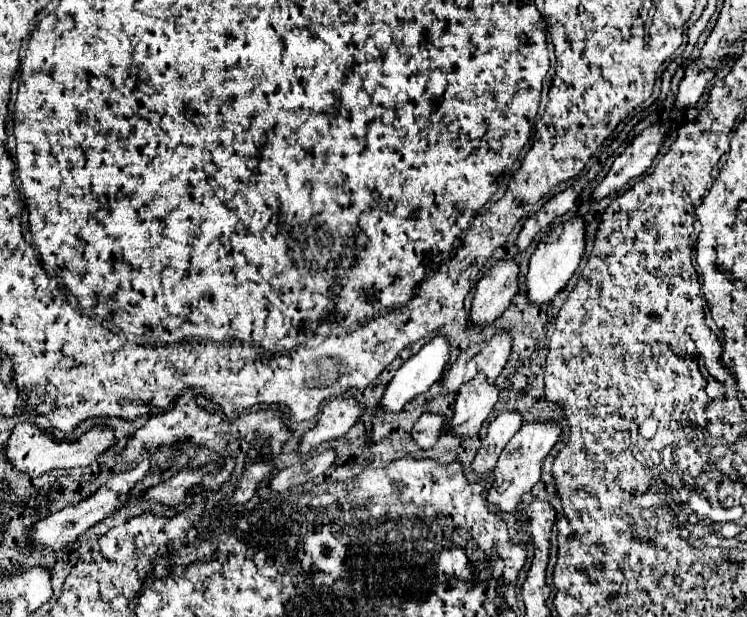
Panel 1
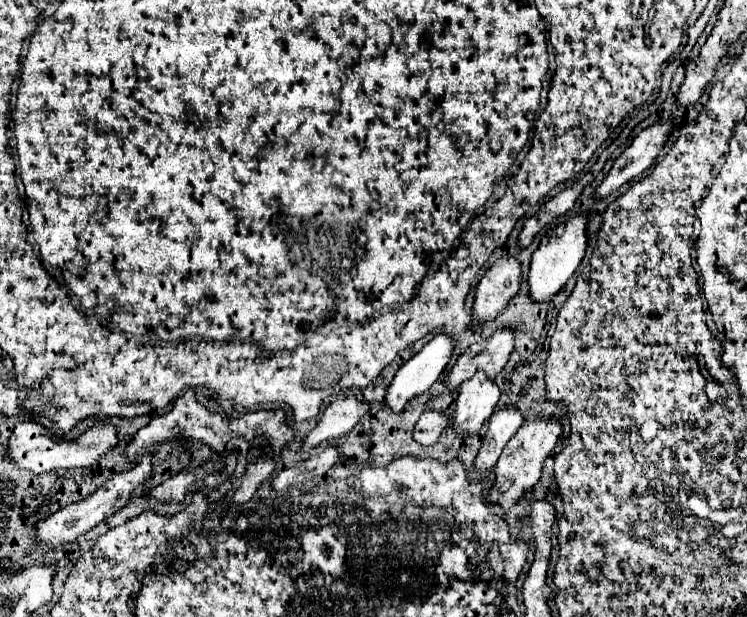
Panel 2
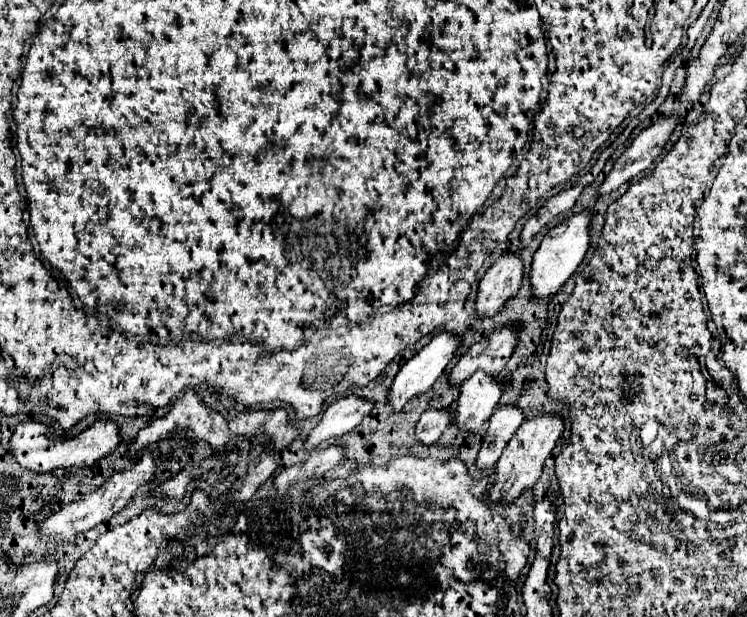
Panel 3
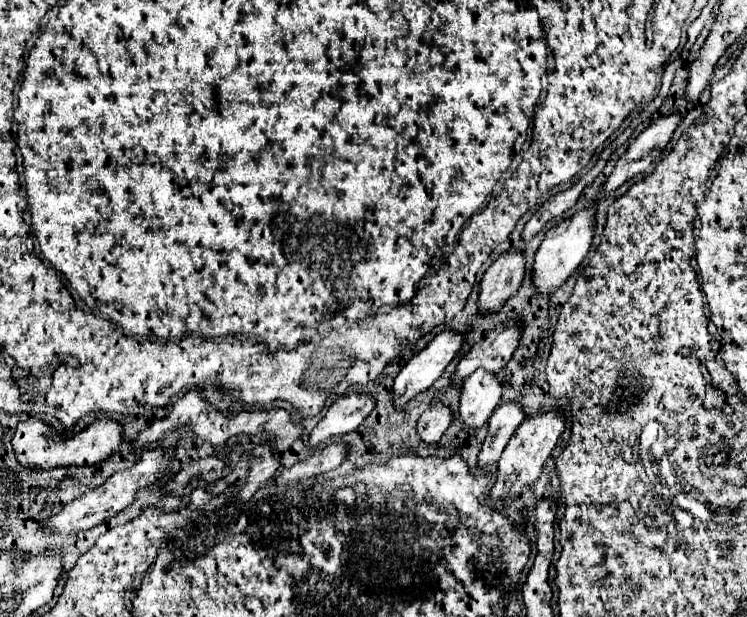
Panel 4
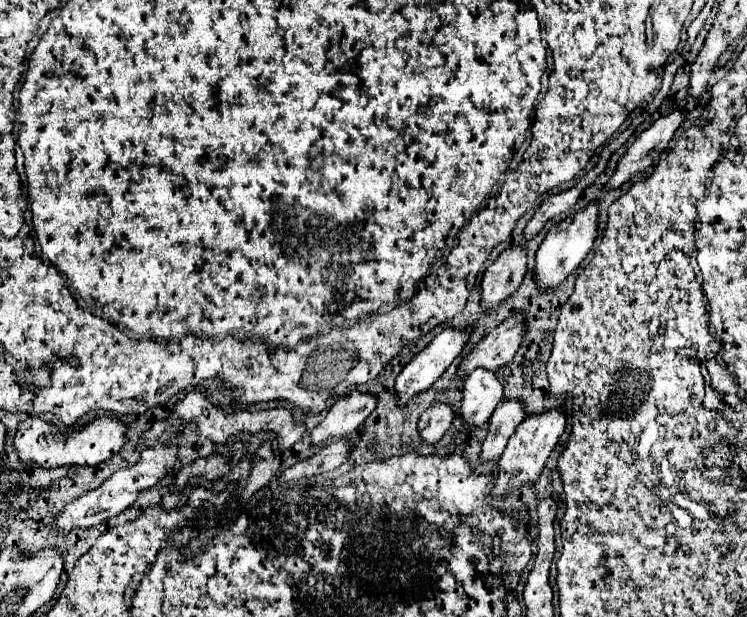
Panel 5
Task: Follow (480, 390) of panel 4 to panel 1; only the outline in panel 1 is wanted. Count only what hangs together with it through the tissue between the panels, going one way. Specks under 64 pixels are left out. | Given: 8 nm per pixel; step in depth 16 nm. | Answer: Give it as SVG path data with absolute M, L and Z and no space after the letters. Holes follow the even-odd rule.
M484 374L476 376L476 380L464 384L456 396L454 416L450 420L450 432L460 438L476 438L484 420L488 420L492 406L498 400L498 390L494 384L484 380Z

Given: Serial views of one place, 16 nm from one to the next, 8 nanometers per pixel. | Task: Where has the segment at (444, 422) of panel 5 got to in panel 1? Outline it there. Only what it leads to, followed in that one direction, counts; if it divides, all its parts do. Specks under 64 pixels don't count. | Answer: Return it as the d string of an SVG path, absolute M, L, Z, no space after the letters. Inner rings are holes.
M422 414L420 420L414 424L412 430L412 440L420 446L420 448L432 448L442 432L444 426L444 418L438 414Z

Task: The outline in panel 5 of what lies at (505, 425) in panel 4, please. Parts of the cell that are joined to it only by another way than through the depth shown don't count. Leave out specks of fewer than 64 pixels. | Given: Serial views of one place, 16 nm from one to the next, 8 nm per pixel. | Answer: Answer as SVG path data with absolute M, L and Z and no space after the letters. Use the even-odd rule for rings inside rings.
M500 402L496 412L490 418L490 428L488 428L488 436L482 444L482 452L480 452L480 462L488 464L488 462L498 462L510 436L514 434L514 430L518 428L518 424L526 418L524 406L520 402Z

